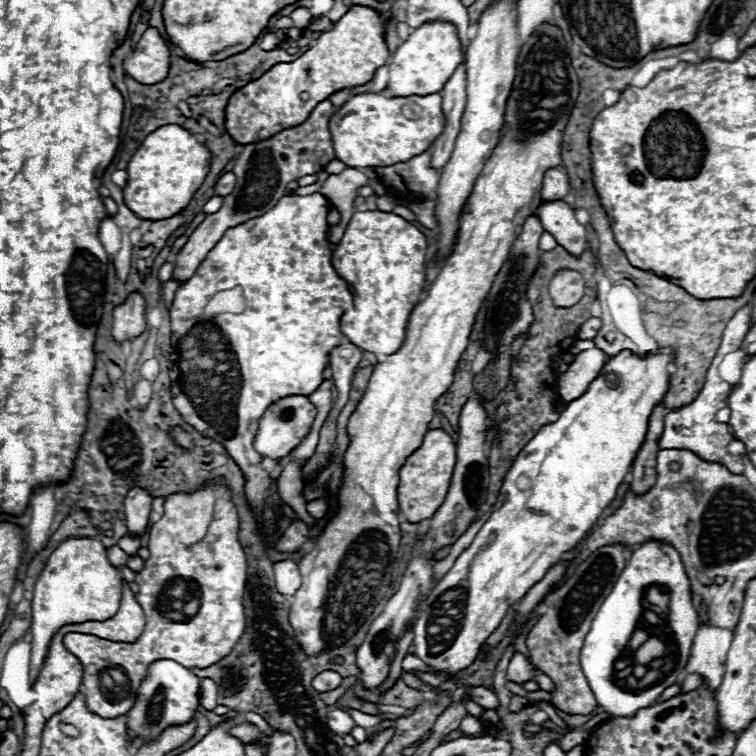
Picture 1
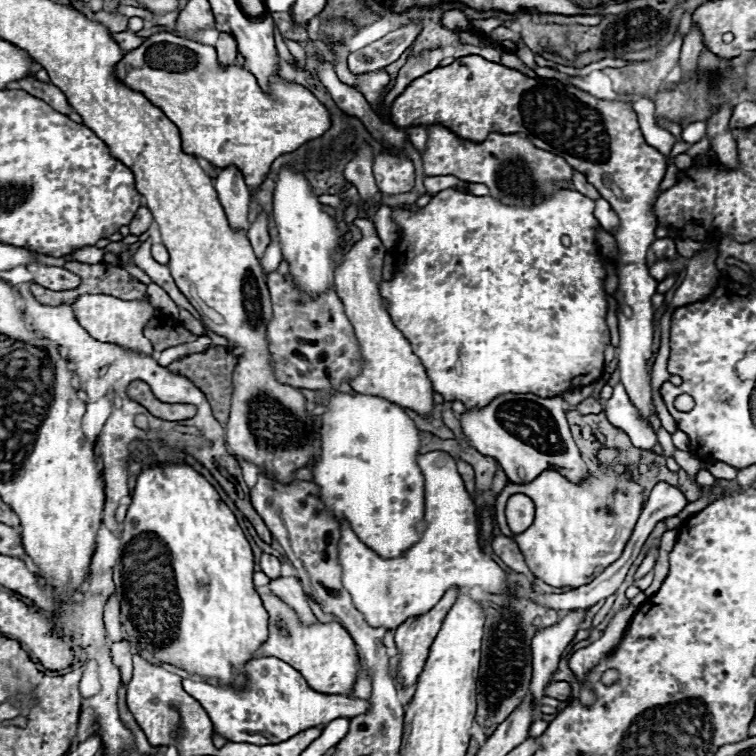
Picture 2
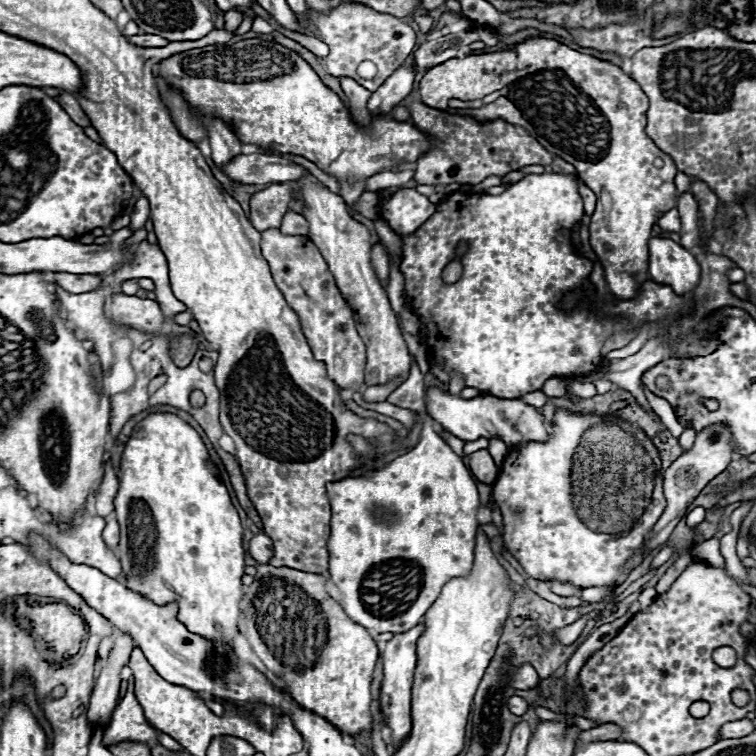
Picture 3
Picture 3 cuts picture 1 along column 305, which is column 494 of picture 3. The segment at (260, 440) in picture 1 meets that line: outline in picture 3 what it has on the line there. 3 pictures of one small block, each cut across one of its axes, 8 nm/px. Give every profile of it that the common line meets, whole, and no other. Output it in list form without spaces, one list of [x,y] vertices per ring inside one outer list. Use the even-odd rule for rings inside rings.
[[[434,386],[426,390],[424,396],[426,412],[444,426],[450,434],[458,436],[464,442],[474,442],[478,438],[500,438],[508,450],[524,446],[528,442],[546,442],[550,440],[550,428],[544,422],[544,416],[538,408],[526,404],[520,398],[496,398],[490,394],[476,396],[472,400],[464,400],[460,396],[450,396]]]

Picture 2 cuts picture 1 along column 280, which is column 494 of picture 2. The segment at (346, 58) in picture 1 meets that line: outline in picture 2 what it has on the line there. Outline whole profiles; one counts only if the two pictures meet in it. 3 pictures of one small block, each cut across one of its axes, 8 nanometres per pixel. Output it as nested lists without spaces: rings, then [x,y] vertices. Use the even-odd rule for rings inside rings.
[[[464,56],[464,58],[456,58],[456,60],[454,60],[452,64],[448,64],[448,66],[438,66],[438,68],[434,68],[432,72],[428,72],[428,74],[416,78],[416,80],[394,100],[390,114],[392,114],[394,124],[400,126],[400,128],[408,128],[408,126],[414,126],[414,124],[424,124],[424,126],[442,124],[442,126],[450,128],[452,132],[456,132],[460,138],[468,138],[468,140],[472,140],[472,142],[482,142],[482,140],[486,138],[486,134],[490,134],[490,132],[502,132],[502,134],[518,134],[518,132],[524,132],[524,134],[528,134],[528,138],[532,140],[534,146],[562,156],[572,168],[576,168],[578,172],[584,172],[586,178],[588,178],[588,182],[600,192],[600,196],[602,196],[604,200],[610,202],[610,208],[616,212],[616,216],[618,216],[618,220],[620,220],[620,226],[614,230],[616,246],[618,246],[618,252],[620,252],[620,256],[618,256],[616,262],[618,262],[620,266],[624,266],[624,268],[618,268],[618,290],[614,292],[614,298],[618,300],[618,330],[620,330],[620,346],[618,346],[618,360],[620,360],[620,364],[618,364],[618,368],[620,368],[620,380],[622,380],[622,384],[626,386],[626,392],[628,392],[630,400],[632,400],[632,402],[636,404],[636,408],[640,410],[642,418],[648,420],[650,412],[654,412],[654,404],[652,404],[652,394],[650,394],[650,372],[646,370],[646,364],[648,364],[648,358],[652,356],[652,348],[650,348],[650,346],[652,346],[652,338],[654,338],[654,332],[652,332],[652,294],[656,292],[656,284],[658,284],[658,282],[648,274],[646,252],[648,252],[650,244],[652,244],[654,238],[656,238],[656,236],[654,236],[654,230],[658,228],[658,218],[656,218],[656,212],[654,212],[652,206],[654,206],[656,198],[662,194],[662,192],[660,192],[660,182],[662,182],[662,178],[664,178],[664,174],[666,174],[666,156],[660,154],[656,148],[652,148],[652,146],[646,144],[646,140],[644,140],[642,132],[640,132],[638,114],[636,114],[634,108],[632,108],[632,100],[636,100],[636,96],[630,96],[630,100],[602,100],[602,98],[596,98],[596,96],[592,96],[592,94],[588,94],[588,92],[584,92],[584,90],[580,90],[580,88],[576,88],[576,86],[572,86],[572,84],[562,84],[562,82],[556,80],[556,78],[528,78],[528,76],[524,76],[522,72],[518,72],[518,70],[514,70],[514,68],[506,68],[506,66],[502,66],[502,64],[488,62],[488,60],[480,58],[480,56]]]

